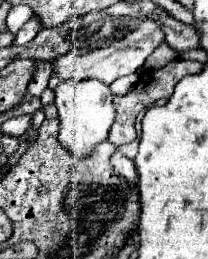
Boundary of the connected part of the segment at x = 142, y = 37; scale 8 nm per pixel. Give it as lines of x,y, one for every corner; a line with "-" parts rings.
142,20
140,28
130,32
126,38
118,40
118,42
112,42
104,48
96,48
96,50
90,50
88,54
74,54
74,52
68,52
60,58
56,58
52,62
54,66
54,76
58,76
60,80
88,80
88,78
96,78
104,84
112,84
116,78
120,76
128,76
128,74
134,74
142,64
144,60
162,44
160,40
164,38
162,30
152,22
152,20

